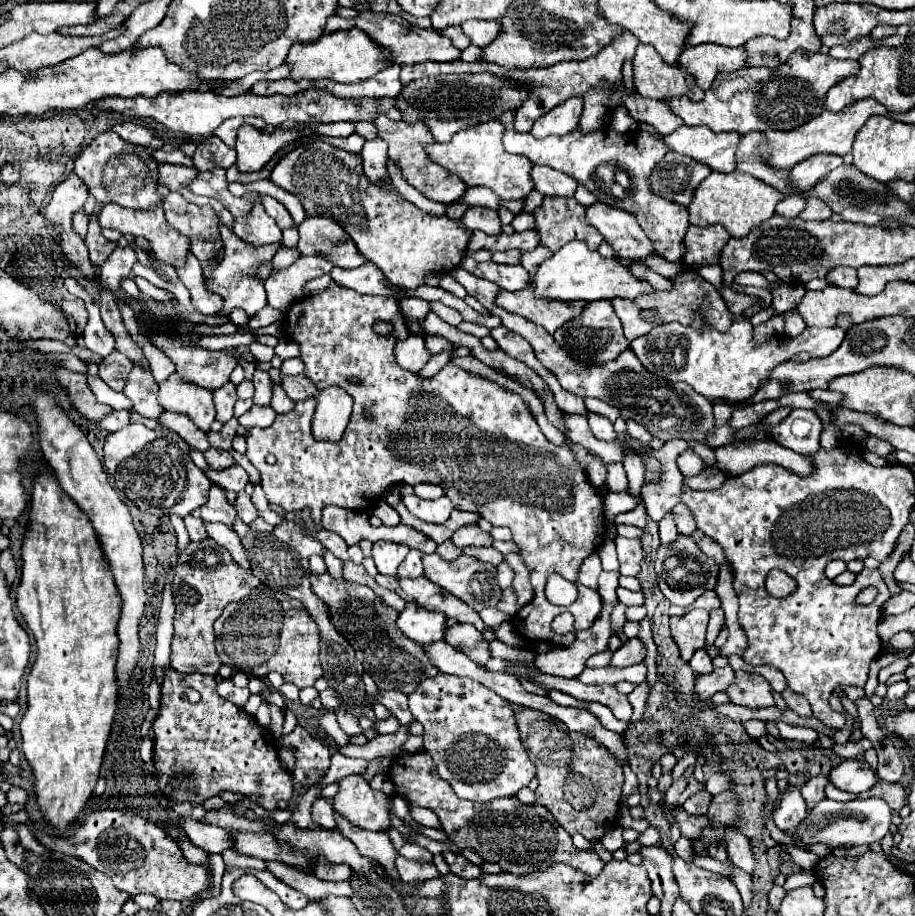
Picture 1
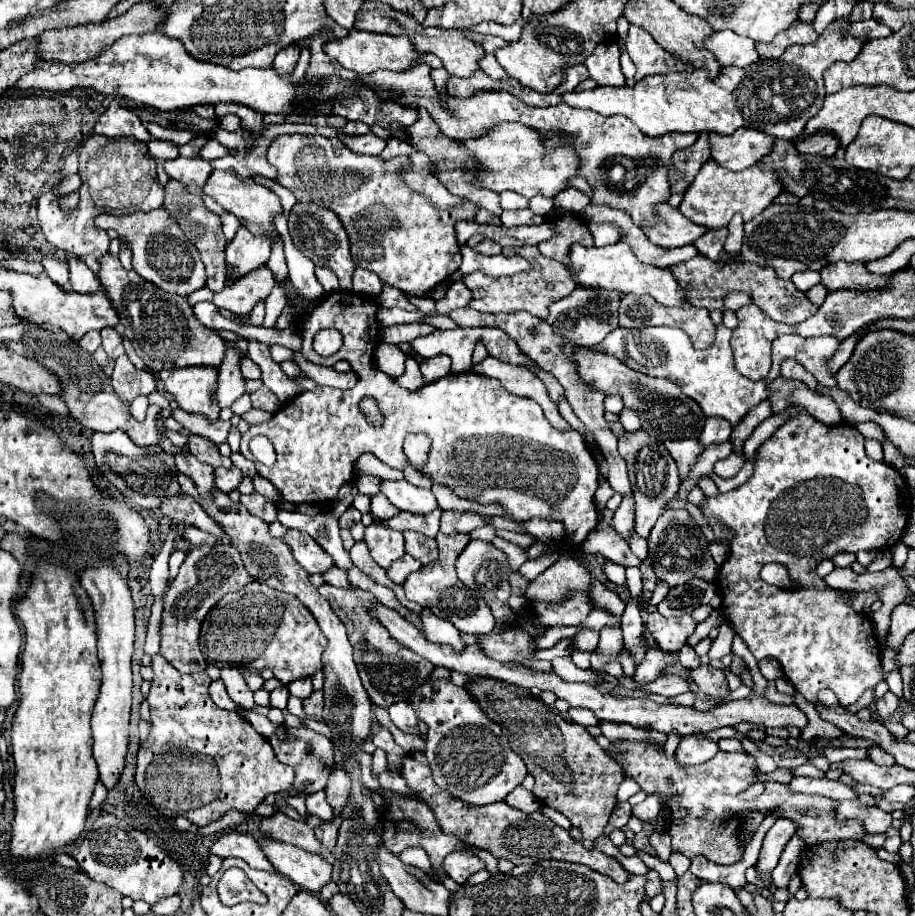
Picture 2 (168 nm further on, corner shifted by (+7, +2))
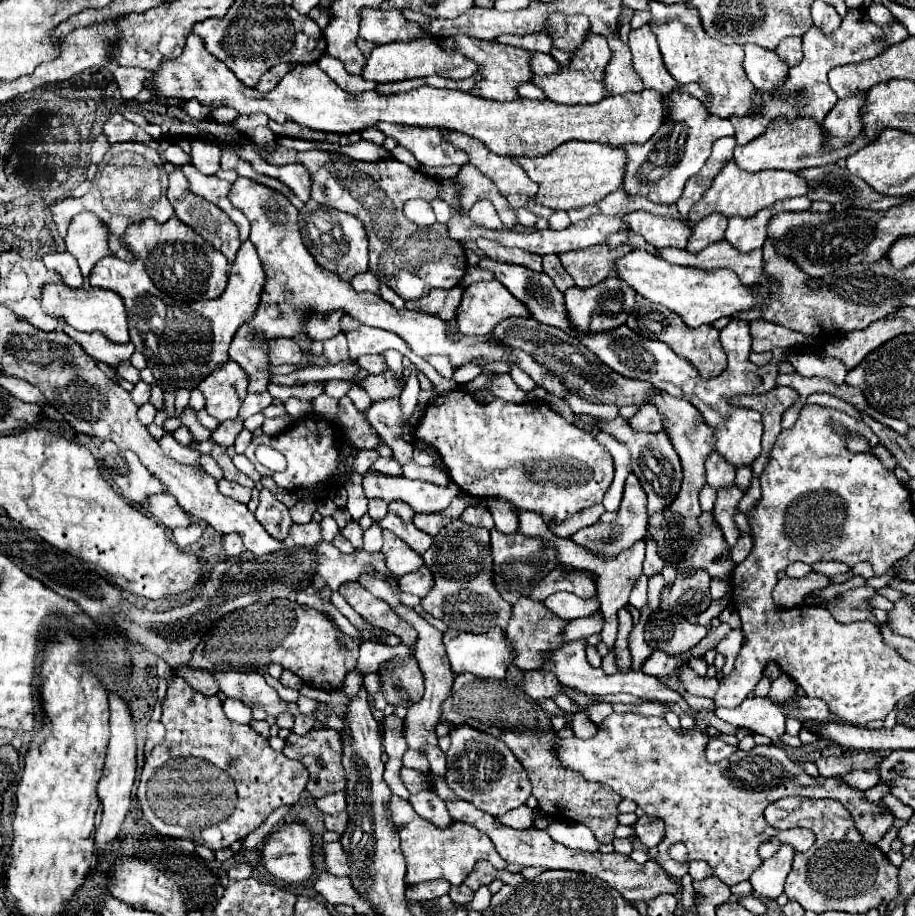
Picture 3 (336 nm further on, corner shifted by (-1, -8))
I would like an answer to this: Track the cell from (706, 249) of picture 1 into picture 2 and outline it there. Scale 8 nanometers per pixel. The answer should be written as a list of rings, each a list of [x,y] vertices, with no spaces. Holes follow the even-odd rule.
[[[669,203],[659,207],[659,225],[655,225],[655,227],[651,227],[651,231],[647,231],[651,243],[655,243],[663,249],[693,245],[695,239],[699,239],[705,233],[707,233],[707,227],[687,221],[687,217],[683,217],[679,213],[679,209],[671,207]]]

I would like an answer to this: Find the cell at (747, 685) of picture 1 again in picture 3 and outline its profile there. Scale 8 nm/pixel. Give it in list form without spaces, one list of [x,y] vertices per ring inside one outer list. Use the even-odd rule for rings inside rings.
[[[683,663],[677,669],[677,679],[681,685],[691,693],[691,695],[701,695],[701,697],[713,697],[715,689],[719,687],[717,679],[711,677],[699,677],[687,663]]]

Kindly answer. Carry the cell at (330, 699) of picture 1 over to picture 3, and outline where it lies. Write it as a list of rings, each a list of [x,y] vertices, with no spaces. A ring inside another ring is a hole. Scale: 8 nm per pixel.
[[[299,715],[299,717],[295,717],[295,725],[293,725],[293,733],[309,733],[313,727],[317,725],[317,721],[311,717],[311,715]]]

